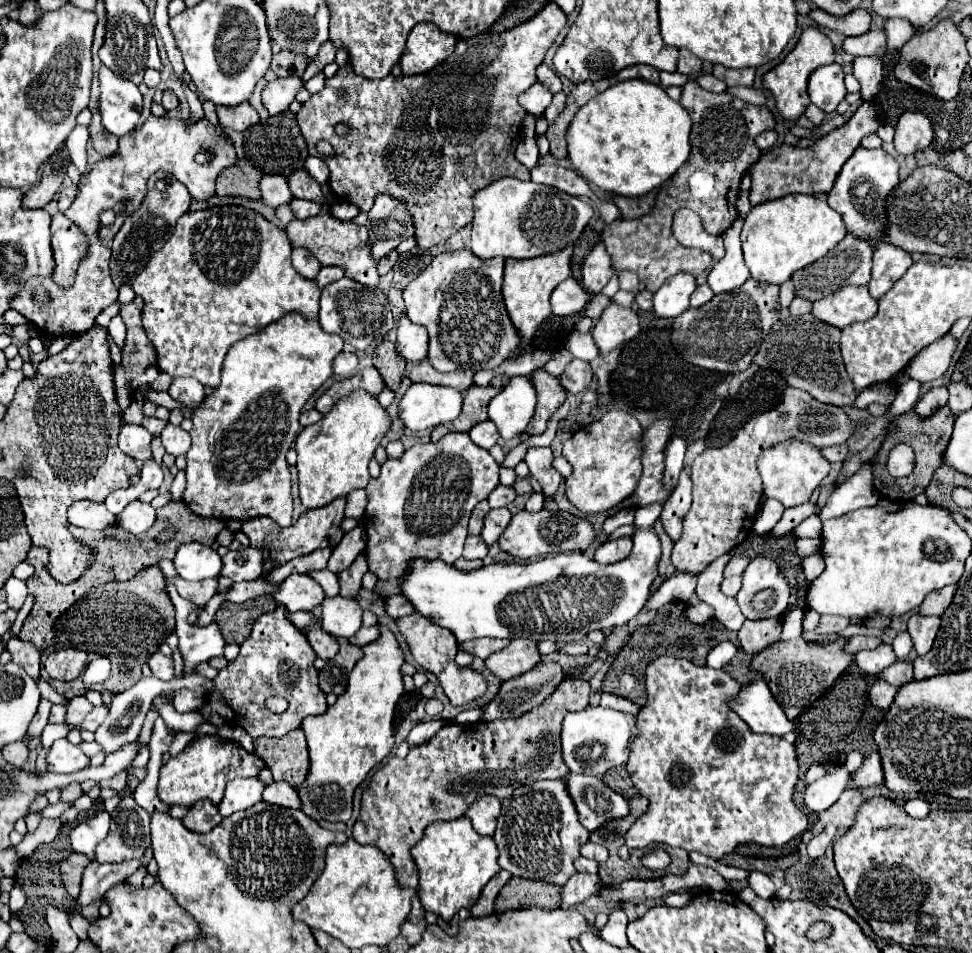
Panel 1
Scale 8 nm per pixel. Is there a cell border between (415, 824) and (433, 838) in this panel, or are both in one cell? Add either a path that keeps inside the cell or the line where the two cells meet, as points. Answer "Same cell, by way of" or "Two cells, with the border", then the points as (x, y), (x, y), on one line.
Two cells, with the border (413, 858), (411, 856), (411, 848), (421, 840), (425, 828), (429, 824), (434, 824), (438, 821), (450, 822), (454, 820)

